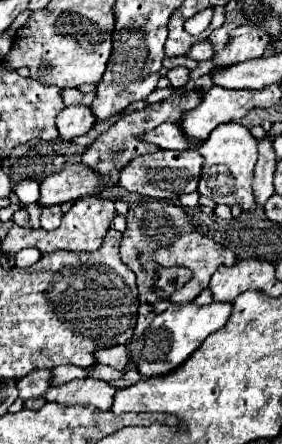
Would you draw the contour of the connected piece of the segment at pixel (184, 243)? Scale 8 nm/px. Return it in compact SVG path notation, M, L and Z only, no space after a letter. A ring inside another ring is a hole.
M190 232L190 234L184 234L182 238L178 238L172 246L160 248L158 252L154 252L154 260L156 260L158 264L162 264L162 266L182 264L182 266L188 266L188 268L194 272L192 280L190 280L188 284L184 284L178 292L174 292L172 298L170 298L170 300L176 302L176 304L186 304L186 302L192 302L192 300L200 294L200 290L208 286L210 276L214 274L216 266L234 264L234 262L236 262L236 254L234 254L230 248L218 244L218 242L216 242L214 238L210 238L210 236L204 236L204 234L200 234L200 232Z

